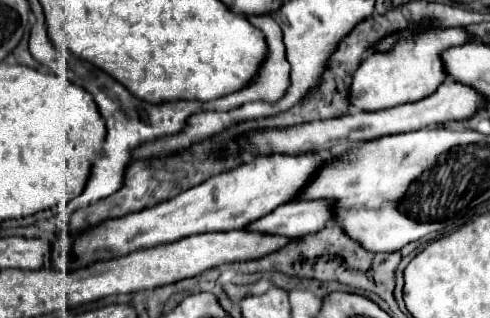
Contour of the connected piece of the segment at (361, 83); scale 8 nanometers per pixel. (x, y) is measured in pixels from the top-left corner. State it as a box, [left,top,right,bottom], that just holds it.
[349,27,471,111]

